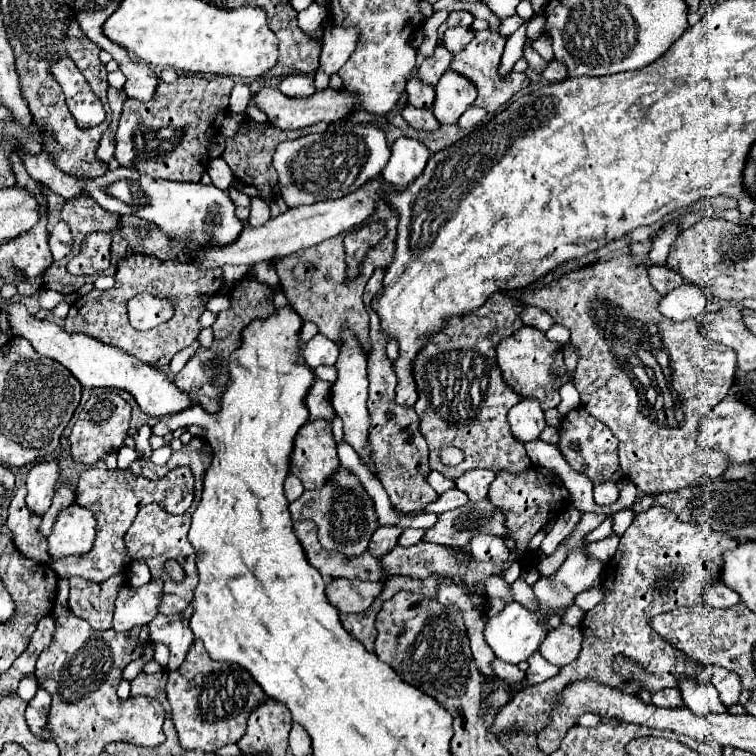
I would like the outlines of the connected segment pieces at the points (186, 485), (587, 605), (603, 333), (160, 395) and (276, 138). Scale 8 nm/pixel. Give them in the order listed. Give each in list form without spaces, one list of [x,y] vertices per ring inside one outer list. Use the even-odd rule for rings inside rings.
[[[185,466],[171,470],[161,480],[147,480],[143,476],[133,476],[129,470],[107,470],[107,468],[87,468],[79,482],[77,482],[77,504],[89,508],[97,520],[97,536],[93,542],[93,548],[85,555],[67,556],[55,560],[50,567],[61,578],[89,578],[103,582],[105,578],[111,578],[113,574],[119,574],[127,570],[129,556],[123,542],[123,536],[131,522],[135,520],[137,512],[145,504],[161,504],[161,506],[173,515],[181,515],[193,502],[193,474]]]
[[[597,586],[579,593],[574,601],[585,612],[593,609],[604,597],[603,586]]]
[[[631,256],[597,262],[591,268],[573,270],[541,290],[523,294],[521,300],[525,304],[545,308],[557,324],[569,328],[571,342],[579,352],[573,384],[581,392],[583,408],[613,430],[619,440],[621,470],[629,482],[645,494],[657,494],[675,492],[697,484],[699,480],[715,480],[725,474],[731,462],[715,450],[699,448],[697,434],[699,422],[711,414],[735,384],[737,356],[729,346],[703,338],[703,334],[699,334],[697,320],[671,322],[669,318],[663,318],[663,314],[659,314],[661,296],[651,286],[643,262],[637,264]],[[649,418],[651,422],[659,422],[659,426],[647,426]]]
[[[9,302],[5,308],[9,312],[9,322],[11,322],[13,334],[27,338],[41,356],[61,362],[67,370],[71,370],[71,374],[81,382],[83,388],[99,388],[99,386],[101,388],[125,388],[127,392],[131,392],[135,396],[139,408],[149,416],[175,414],[175,412],[181,412],[181,410],[193,406],[193,400],[185,392],[181,392],[167,374],[137,360],[135,356],[131,356],[123,350],[117,350],[113,346],[101,344],[99,340],[95,340],[87,334],[69,334],[63,328],[59,328],[55,322],[35,318],[19,302]]]
[[[245,118],[239,134],[235,138],[227,138],[227,148],[223,152],[223,158],[229,164],[229,168],[235,172],[237,180],[241,180],[243,184],[251,184],[251,186],[259,188],[263,198],[273,198],[279,192],[277,172],[275,172],[275,168],[271,164],[277,144],[285,142],[285,140],[295,140],[295,138],[311,134],[311,132],[325,132],[327,126],[329,126],[327,122],[317,122],[317,124],[311,124],[311,126],[301,128],[301,130],[279,130],[279,128],[271,126],[271,124],[257,124],[251,118]]]

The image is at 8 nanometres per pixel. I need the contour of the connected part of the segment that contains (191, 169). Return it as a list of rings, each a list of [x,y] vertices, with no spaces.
[[[179,76],[175,82],[161,82],[151,102],[127,98],[117,130],[115,160],[119,166],[135,168],[151,178],[167,178],[177,182],[199,182],[207,172],[209,144],[229,112],[229,94],[233,80],[217,76],[205,80],[201,76]]]

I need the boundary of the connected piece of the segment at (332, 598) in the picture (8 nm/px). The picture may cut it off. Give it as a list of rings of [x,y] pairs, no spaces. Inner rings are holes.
[[[333,578],[327,586],[327,598],[339,612],[363,612],[379,596],[383,582],[361,582]]]

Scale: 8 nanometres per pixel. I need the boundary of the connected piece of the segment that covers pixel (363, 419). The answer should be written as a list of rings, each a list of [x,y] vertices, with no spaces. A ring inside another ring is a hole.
[[[343,330],[343,342],[339,344],[339,358],[337,358],[337,382],[333,384],[333,398],[331,404],[337,412],[337,416],[343,420],[343,430],[345,430],[345,442],[355,448],[359,454],[361,462],[369,466],[369,448],[367,448],[367,430],[369,430],[369,412],[367,412],[367,356],[363,348],[359,348],[359,342],[355,342],[355,334],[347,334]]]

